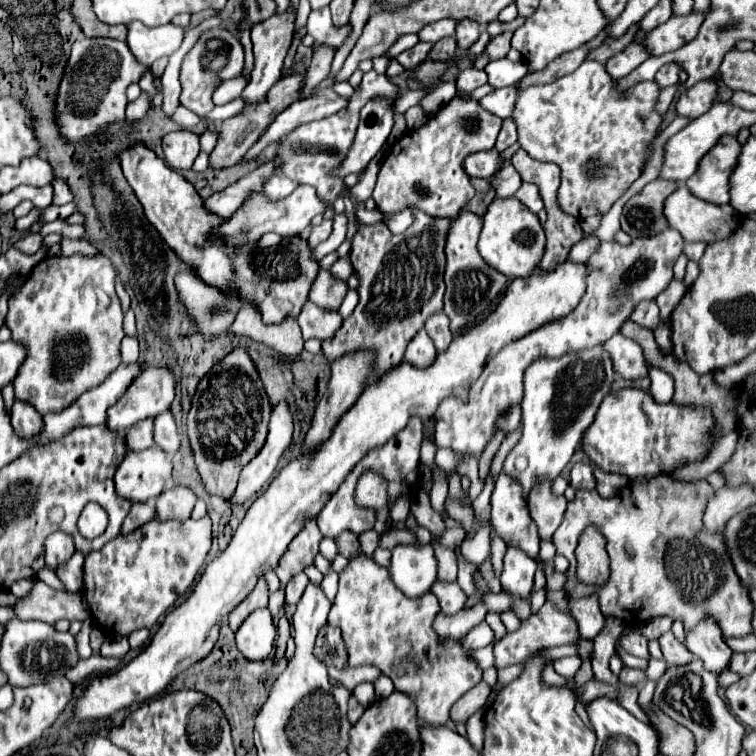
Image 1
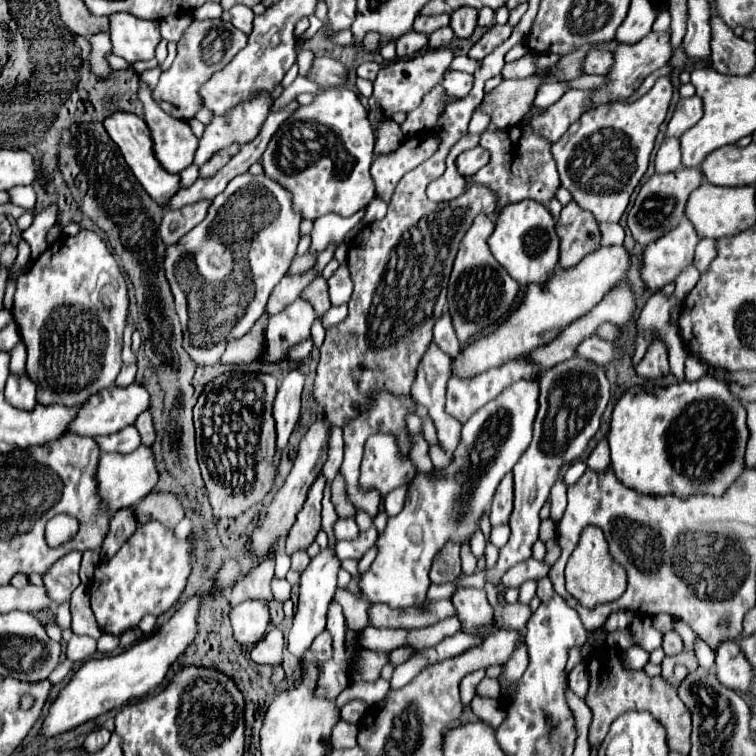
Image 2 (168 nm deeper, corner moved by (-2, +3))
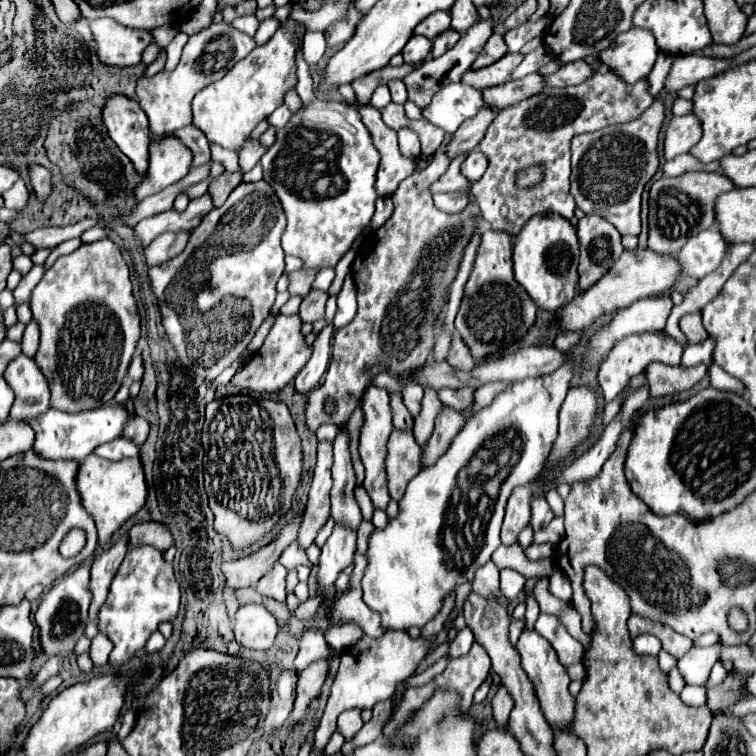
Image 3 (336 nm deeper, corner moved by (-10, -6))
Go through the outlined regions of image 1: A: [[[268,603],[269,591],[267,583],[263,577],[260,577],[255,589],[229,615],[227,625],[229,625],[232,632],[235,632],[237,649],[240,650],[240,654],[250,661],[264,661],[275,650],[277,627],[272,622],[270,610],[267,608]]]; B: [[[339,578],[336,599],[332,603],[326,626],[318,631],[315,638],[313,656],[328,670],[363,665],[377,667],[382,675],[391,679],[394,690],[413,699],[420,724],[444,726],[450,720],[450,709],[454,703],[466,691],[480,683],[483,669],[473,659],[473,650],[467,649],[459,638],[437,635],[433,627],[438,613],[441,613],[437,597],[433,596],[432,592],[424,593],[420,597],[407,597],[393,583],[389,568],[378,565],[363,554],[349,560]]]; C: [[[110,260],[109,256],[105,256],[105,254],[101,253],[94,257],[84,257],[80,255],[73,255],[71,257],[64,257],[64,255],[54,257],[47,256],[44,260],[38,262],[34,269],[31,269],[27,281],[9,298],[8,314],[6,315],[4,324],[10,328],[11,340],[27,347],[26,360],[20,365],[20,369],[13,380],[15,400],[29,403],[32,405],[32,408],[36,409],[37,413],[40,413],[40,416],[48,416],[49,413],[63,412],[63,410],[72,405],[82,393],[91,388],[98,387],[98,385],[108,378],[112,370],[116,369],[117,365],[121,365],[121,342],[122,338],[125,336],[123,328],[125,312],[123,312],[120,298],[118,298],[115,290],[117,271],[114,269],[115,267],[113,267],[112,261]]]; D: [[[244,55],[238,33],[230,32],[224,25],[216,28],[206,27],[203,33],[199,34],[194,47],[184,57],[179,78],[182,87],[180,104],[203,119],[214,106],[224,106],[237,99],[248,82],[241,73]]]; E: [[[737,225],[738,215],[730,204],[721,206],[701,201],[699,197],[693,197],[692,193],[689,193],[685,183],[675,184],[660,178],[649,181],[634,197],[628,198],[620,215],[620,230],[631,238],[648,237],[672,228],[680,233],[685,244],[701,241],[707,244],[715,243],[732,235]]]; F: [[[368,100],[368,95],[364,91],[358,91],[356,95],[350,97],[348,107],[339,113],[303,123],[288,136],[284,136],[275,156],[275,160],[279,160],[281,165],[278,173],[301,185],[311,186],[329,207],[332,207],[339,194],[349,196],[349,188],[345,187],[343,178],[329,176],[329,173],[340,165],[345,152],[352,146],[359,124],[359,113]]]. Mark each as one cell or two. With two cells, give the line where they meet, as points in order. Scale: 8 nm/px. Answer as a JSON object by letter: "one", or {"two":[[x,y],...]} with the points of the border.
{"A":{"two":[[266,608],[259,607],[253,611],[239,625],[235,632]]},"B":{"two":[[327,624],[332,624],[340,630],[347,649],[348,665]]},"C":"one","D":{"two":[[241,74],[224,80],[213,91],[212,101],[215,105]]},"E":{"two":[[677,184],[662,204],[661,215],[667,227]]},"F":"one"}

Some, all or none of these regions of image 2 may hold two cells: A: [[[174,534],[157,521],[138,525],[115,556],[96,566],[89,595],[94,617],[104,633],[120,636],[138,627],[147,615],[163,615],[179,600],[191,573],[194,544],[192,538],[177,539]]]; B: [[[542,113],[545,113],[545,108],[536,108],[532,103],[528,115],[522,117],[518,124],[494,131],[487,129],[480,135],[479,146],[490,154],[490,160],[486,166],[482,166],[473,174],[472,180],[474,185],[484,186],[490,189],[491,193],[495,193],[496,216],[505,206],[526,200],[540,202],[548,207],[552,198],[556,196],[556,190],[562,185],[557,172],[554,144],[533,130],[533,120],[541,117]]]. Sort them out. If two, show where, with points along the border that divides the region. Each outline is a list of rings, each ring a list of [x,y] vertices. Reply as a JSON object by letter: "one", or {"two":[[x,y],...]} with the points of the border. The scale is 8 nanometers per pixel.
{"A":"one","B":"one"}

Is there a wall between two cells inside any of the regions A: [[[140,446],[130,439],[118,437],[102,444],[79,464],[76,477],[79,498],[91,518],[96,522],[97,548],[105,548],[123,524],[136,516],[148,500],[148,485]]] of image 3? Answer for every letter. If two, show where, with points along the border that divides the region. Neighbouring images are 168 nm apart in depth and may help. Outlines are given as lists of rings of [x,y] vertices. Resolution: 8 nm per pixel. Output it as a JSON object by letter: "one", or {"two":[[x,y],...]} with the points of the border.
{"A":{"two":[[93,453],[110,460],[138,456]]}}

